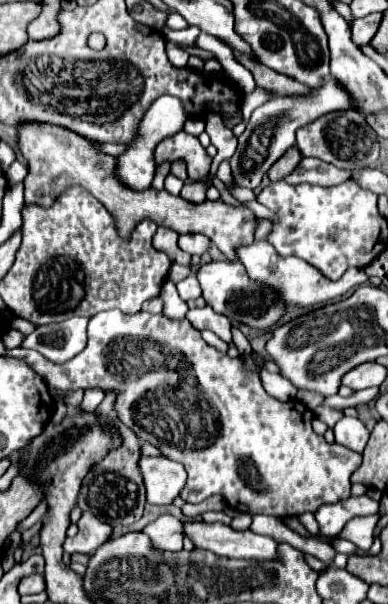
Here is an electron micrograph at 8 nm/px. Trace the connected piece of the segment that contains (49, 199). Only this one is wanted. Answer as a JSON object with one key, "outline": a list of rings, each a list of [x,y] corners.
{"outline":[[[41,121],[19,123],[17,131],[19,131],[19,151],[25,157],[29,169],[23,181],[25,205],[43,205],[47,209],[55,203],[55,197],[59,197],[59,193],[65,193],[69,187],[79,185],[87,189],[95,199],[99,199],[105,205],[105,209],[115,217],[115,229],[119,237],[123,237],[125,241],[129,241],[131,229],[135,229],[139,221],[151,219],[157,225],[169,227],[177,233],[201,233],[209,237],[229,261],[237,261],[235,249],[239,249],[239,245],[253,243],[255,215],[245,205],[231,207],[225,205],[223,201],[189,203],[181,197],[167,193],[165,189],[157,191],[153,187],[135,191],[119,183],[119,179],[115,177],[117,157],[105,155],[97,141],[79,137],[79,133],[71,133],[61,125],[47,125]]]}

